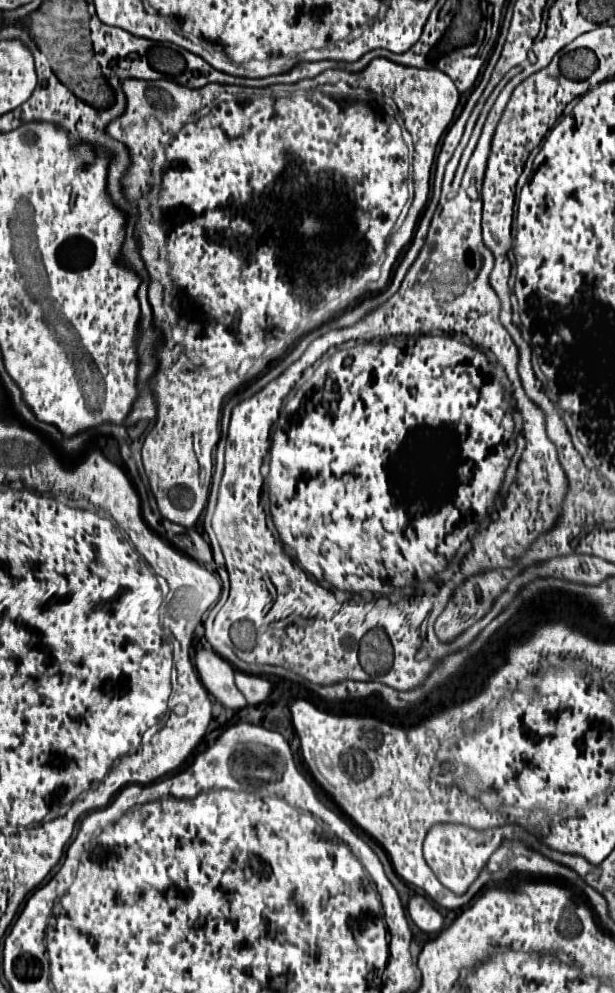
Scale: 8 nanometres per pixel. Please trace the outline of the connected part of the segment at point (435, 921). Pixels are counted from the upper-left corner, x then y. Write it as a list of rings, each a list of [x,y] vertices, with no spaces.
[[[420,894],[412,896],[408,900],[408,914],[412,918],[412,922],[422,930],[422,932],[440,932],[444,918],[442,914]]]

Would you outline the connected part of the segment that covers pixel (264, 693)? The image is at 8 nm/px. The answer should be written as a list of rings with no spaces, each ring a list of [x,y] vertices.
[[[236,672],[236,686],[248,700],[248,706],[262,704],[264,700],[268,700],[268,696],[272,692],[272,686],[266,678],[244,674],[244,672]]]

